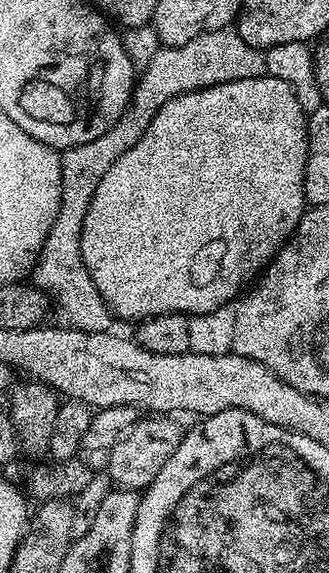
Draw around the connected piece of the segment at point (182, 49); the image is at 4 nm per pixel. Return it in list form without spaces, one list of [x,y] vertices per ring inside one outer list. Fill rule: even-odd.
[[[231,28],[202,34],[189,40],[189,44],[160,45],[153,60],[149,60],[149,64],[142,67],[135,83],[135,90],[131,93],[131,102],[127,106],[127,111],[121,116],[121,120],[117,120],[117,124],[113,124],[113,128],[109,128],[109,132],[97,136],[97,140],[89,140],[89,144],[77,144],[62,151],[59,159],[61,200],[57,208],[57,216],[53,220],[53,228],[49,228],[49,236],[45,236],[45,244],[34,264],[33,282],[47,295],[53,303],[54,309],[55,306],[59,309],[60,316],[64,318],[60,319],[70,329],[101,332],[102,334],[116,329],[117,319],[107,306],[107,301],[101,296],[101,292],[97,292],[97,284],[93,284],[93,276],[89,276],[89,272],[85,268],[85,260],[81,256],[81,228],[85,224],[85,212],[89,212],[89,204],[97,192],[97,184],[101,184],[101,176],[105,176],[105,172],[109,172],[109,168],[113,168],[113,160],[117,160],[117,156],[129,152],[129,148],[133,148],[133,144],[137,144],[137,140],[141,140],[141,136],[145,136],[145,128],[149,128],[149,124],[153,124],[153,116],[157,116],[157,112],[161,112],[161,108],[169,100],[182,94],[188,94],[190,90],[204,90],[206,86],[216,86],[246,78],[261,78],[266,74],[264,51],[258,46],[247,44],[243,37]]]

